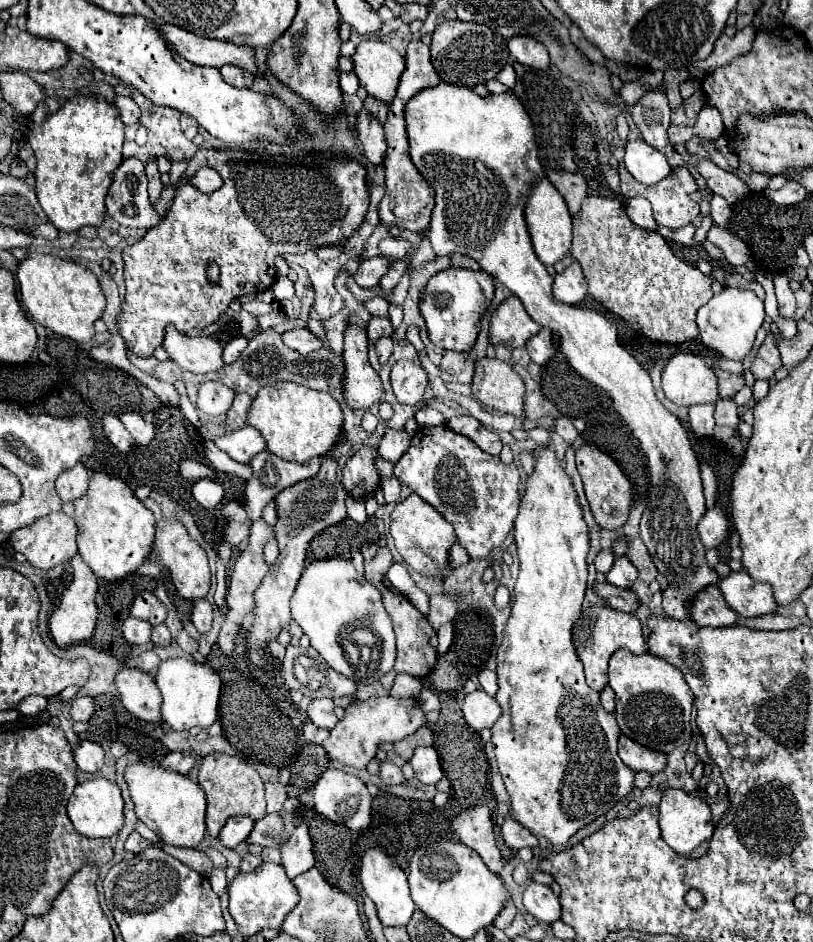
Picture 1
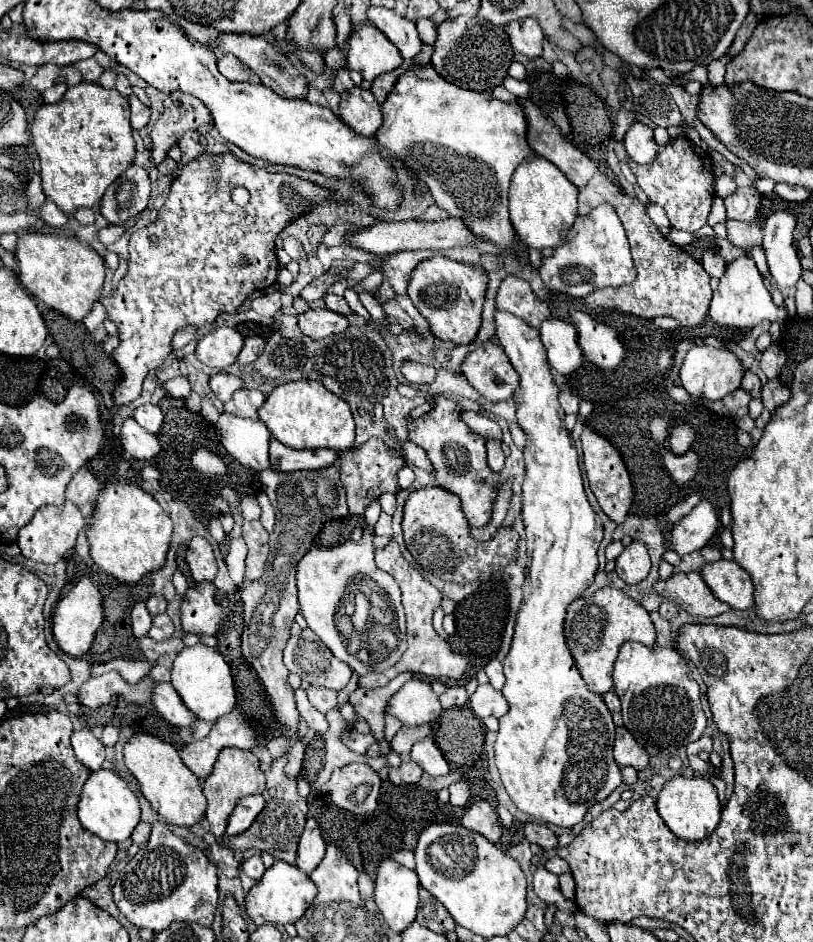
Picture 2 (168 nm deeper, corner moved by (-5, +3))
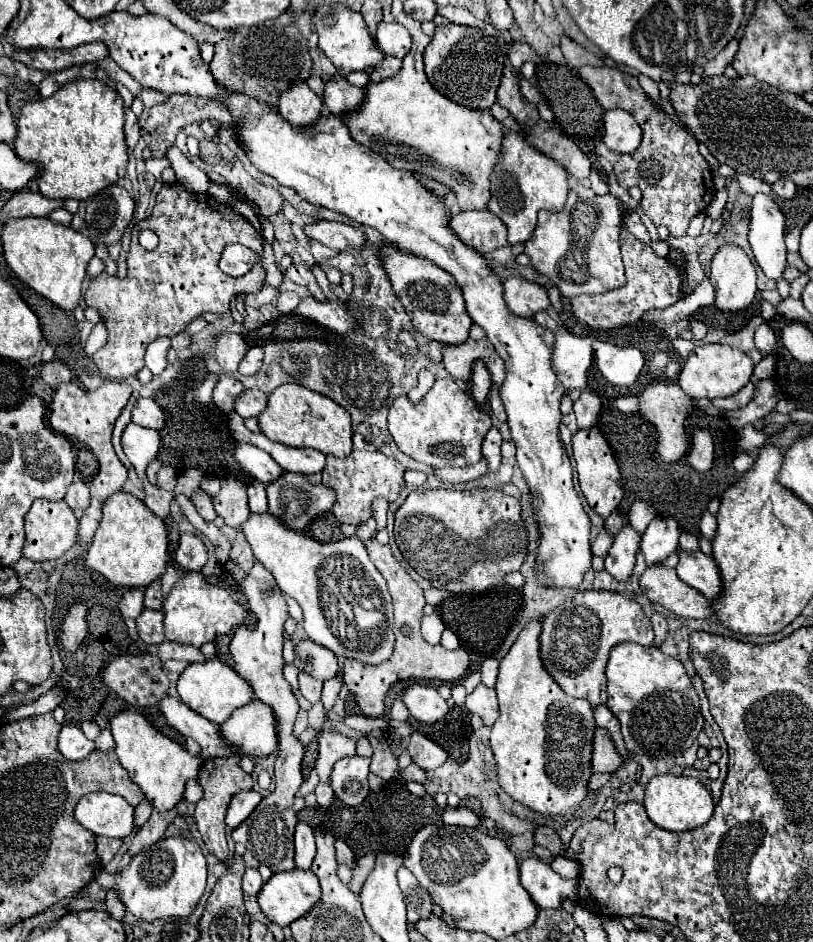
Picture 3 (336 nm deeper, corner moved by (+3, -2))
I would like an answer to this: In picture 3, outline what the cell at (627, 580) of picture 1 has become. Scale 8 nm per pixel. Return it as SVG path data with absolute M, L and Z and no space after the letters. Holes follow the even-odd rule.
M625 526L613 540L609 554L605 556L605 570L621 582L627 582L635 568L635 556L639 550L641 536L631 526Z

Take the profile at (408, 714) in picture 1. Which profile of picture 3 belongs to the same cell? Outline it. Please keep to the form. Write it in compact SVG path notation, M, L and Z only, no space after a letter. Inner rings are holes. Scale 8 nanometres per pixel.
M423 684L409 686L407 690L403 690L401 700L407 706L411 718L415 718L417 722L433 724L437 720L443 720L445 714L449 712L447 702L431 686L423 686Z

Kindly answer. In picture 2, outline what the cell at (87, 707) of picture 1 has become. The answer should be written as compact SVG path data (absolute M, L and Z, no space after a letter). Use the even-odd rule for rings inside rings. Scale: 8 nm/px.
M109 671L101 677L91 677L81 685L79 703L89 709L97 709L99 705L107 703L109 697L129 695L129 693L141 693L139 685L131 685L117 671Z

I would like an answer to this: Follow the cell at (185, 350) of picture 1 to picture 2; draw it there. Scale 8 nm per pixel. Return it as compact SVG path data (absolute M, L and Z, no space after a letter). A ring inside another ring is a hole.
M219 327L207 333L197 345L197 357L209 367L225 369L237 361L243 347L243 335L231 327Z

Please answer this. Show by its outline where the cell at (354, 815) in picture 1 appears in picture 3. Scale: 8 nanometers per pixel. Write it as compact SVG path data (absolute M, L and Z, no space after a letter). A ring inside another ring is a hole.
M359 756L341 758L333 766L329 784L343 804L359 806L369 794L367 774L369 774L369 758Z

